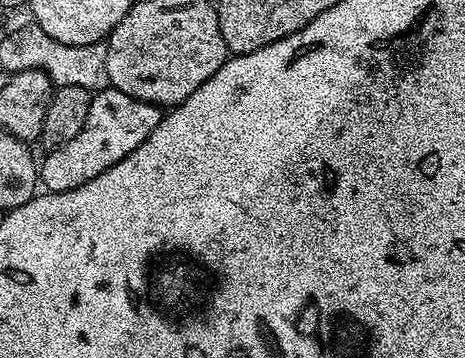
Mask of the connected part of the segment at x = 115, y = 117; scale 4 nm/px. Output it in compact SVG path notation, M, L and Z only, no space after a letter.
M105 88L95 91L82 132L78 132L74 140L49 149L44 162L42 158L39 163L38 178L43 189L48 192L73 190L86 184L86 180L94 180L94 176L106 172L106 168L118 164L118 160L134 152L134 148L138 148L138 144L142 144L154 128L158 128L161 117L161 107L126 96L126 92L121 90Z

